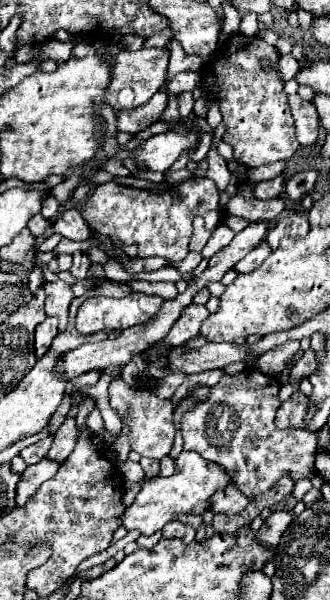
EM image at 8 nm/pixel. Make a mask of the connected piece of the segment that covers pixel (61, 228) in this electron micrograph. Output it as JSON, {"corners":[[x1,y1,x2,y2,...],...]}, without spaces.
{"corners":[[71,208,71,210,65,210,55,222,53,222,53,230,57,234,61,234,63,238,69,238,69,240,87,240,91,236,91,230,89,226,85,224,81,212,77,208]]}

